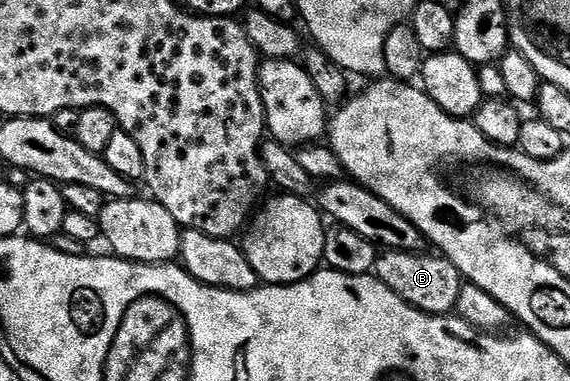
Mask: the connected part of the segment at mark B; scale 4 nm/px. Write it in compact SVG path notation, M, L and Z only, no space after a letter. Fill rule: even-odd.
M384 250L377 257L375 277L379 278L382 284L386 284L390 292L402 296L406 304L427 314L451 315L458 304L458 292L462 292L466 279L449 258L436 252L428 253L407 254L402 250Z

